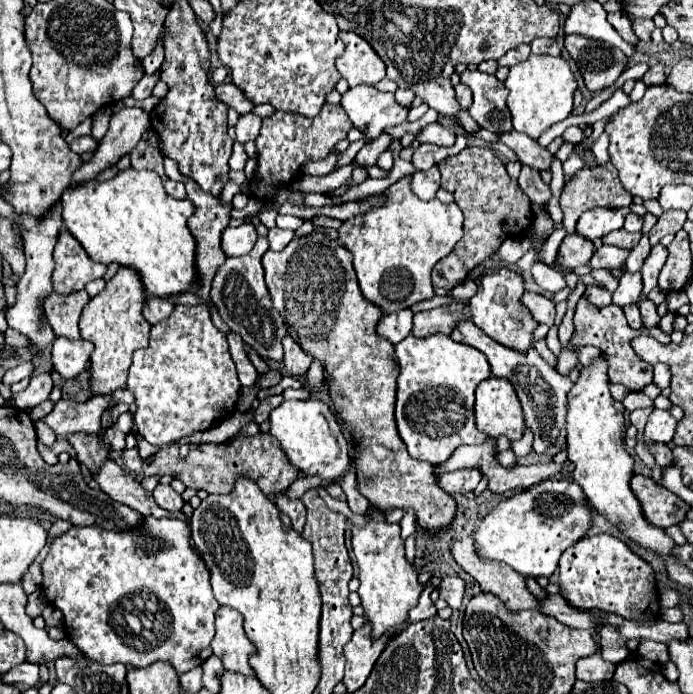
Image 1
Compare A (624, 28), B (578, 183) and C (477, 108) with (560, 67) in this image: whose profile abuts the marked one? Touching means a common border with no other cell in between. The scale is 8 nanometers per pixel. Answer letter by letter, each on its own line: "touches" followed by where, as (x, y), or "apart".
A: apart
B: apart
C: touches (507, 105)

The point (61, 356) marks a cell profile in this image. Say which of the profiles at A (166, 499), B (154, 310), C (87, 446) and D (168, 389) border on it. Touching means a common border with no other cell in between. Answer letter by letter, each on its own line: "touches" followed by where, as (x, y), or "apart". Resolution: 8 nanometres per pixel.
A: apart
B: apart
C: apart
D: apart

